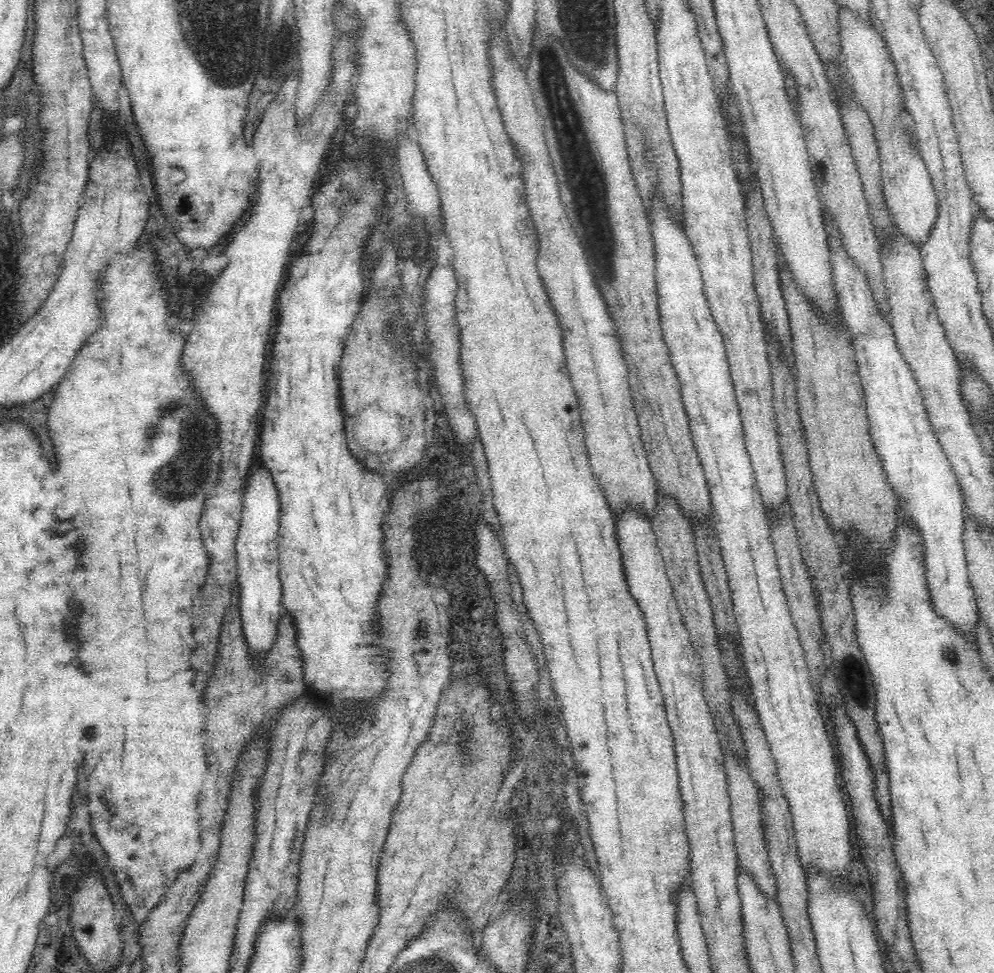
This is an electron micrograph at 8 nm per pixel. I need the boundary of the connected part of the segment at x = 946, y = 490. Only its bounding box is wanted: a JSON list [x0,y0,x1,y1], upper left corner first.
[822,208,978,640]

